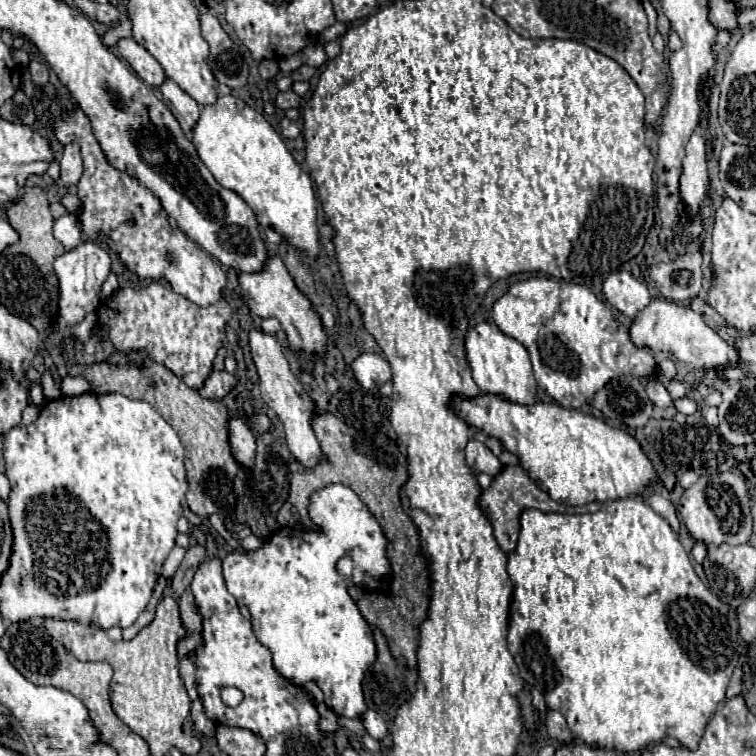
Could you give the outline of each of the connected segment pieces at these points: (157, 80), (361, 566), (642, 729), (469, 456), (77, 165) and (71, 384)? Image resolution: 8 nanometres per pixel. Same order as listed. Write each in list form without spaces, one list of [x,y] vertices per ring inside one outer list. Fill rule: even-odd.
[[[122,38],[122,40],[118,40],[116,48],[118,48],[120,56],[134,68],[134,72],[148,86],[158,88],[166,80],[166,74],[164,74],[160,62],[148,50],[144,50],[134,38]]]
[[[332,484],[312,494],[310,518],[318,524],[320,532],[296,532],[274,534],[264,540],[258,550],[234,550],[222,560],[224,580],[228,592],[238,604],[250,610],[250,620],[256,638],[270,648],[276,670],[294,684],[306,684],[314,680],[324,692],[324,702],[338,716],[360,720],[366,714],[366,702],[362,694],[362,678],[366,668],[376,660],[376,644],[368,622],[362,618],[356,602],[348,596],[350,586],[362,586],[368,590],[382,590],[384,576],[390,574],[386,560],[386,536],[380,524],[362,504],[356,492],[344,484]],[[350,558],[352,572],[340,574],[338,562]]]
[[[634,496],[606,502],[606,506],[602,506],[594,514],[546,514],[536,508],[522,510],[518,546],[508,554],[508,576],[514,584],[508,650],[516,660],[520,678],[544,694],[550,710],[558,710],[564,714],[576,738],[584,740],[586,744],[596,744],[608,750],[616,748],[622,752],[636,752],[652,742],[662,742],[666,734],[678,738],[684,748],[694,750],[698,746],[710,716],[724,700],[732,672],[738,664],[738,620],[736,610],[720,602],[696,576],[676,532],[660,514],[656,514],[644,500]]]
[[[472,438],[466,444],[466,464],[468,468],[472,468],[474,472],[486,472],[488,476],[496,476],[502,468],[500,460],[476,438]]]
[[[66,144],[64,154],[60,158],[60,176],[56,184],[60,188],[70,188],[74,186],[82,176],[82,158],[80,158],[80,148],[78,144]]]
[[[66,376],[66,378],[62,378],[60,392],[62,392],[64,396],[78,396],[78,394],[84,394],[84,392],[88,392],[88,390],[90,390],[90,384],[88,384],[88,380],[82,378],[82,376],[76,376],[76,378]]]

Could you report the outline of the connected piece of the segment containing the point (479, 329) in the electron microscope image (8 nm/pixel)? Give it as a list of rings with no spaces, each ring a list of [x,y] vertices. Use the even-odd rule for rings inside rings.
[[[480,322],[466,332],[466,360],[472,370],[472,378],[482,392],[500,394],[506,400],[518,404],[534,404],[536,402],[536,380],[532,374],[532,364],[528,350],[516,342],[514,338],[502,334],[494,324]]]

